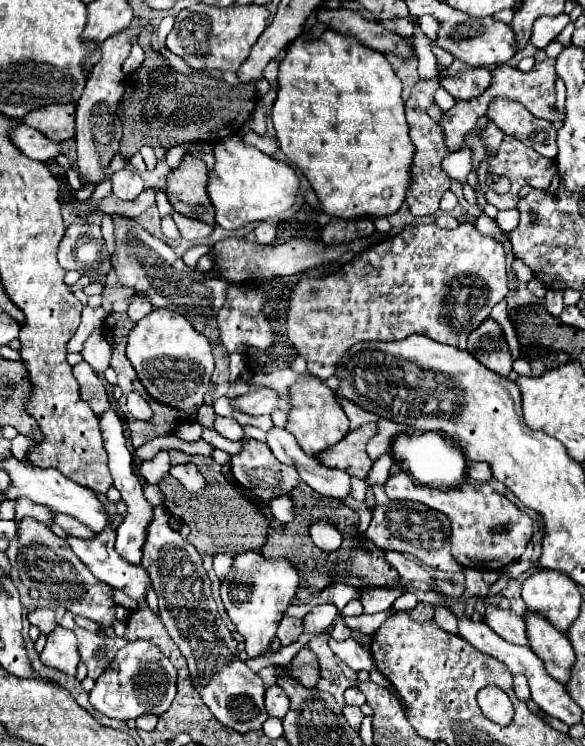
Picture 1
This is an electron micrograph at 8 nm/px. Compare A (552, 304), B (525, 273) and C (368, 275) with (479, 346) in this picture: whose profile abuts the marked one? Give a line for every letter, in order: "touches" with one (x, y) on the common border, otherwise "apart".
A: apart
B: apart
C: touches (473, 330)

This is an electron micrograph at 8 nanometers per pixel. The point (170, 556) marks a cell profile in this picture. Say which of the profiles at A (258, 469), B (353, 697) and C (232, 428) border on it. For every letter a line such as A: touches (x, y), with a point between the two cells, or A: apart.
A: apart
B: apart
C: apart

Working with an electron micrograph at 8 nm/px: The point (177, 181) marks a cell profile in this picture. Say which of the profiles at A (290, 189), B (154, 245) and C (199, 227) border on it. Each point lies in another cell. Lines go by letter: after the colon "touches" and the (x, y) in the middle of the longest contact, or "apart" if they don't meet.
A: touches (209, 198)
B: apart
C: touches (194, 218)

